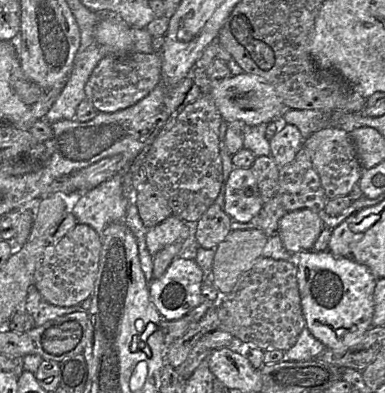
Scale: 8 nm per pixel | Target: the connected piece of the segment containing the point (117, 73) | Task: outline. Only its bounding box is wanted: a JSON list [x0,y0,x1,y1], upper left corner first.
[85,52,162,113]

